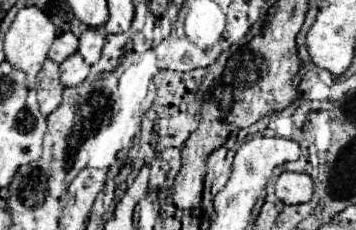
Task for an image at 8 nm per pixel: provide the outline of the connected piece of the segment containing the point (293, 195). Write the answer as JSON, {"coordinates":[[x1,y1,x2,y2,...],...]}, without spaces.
{"coordinates":[[282,172,276,180,276,196,290,206,310,202,312,178,302,172]]}

